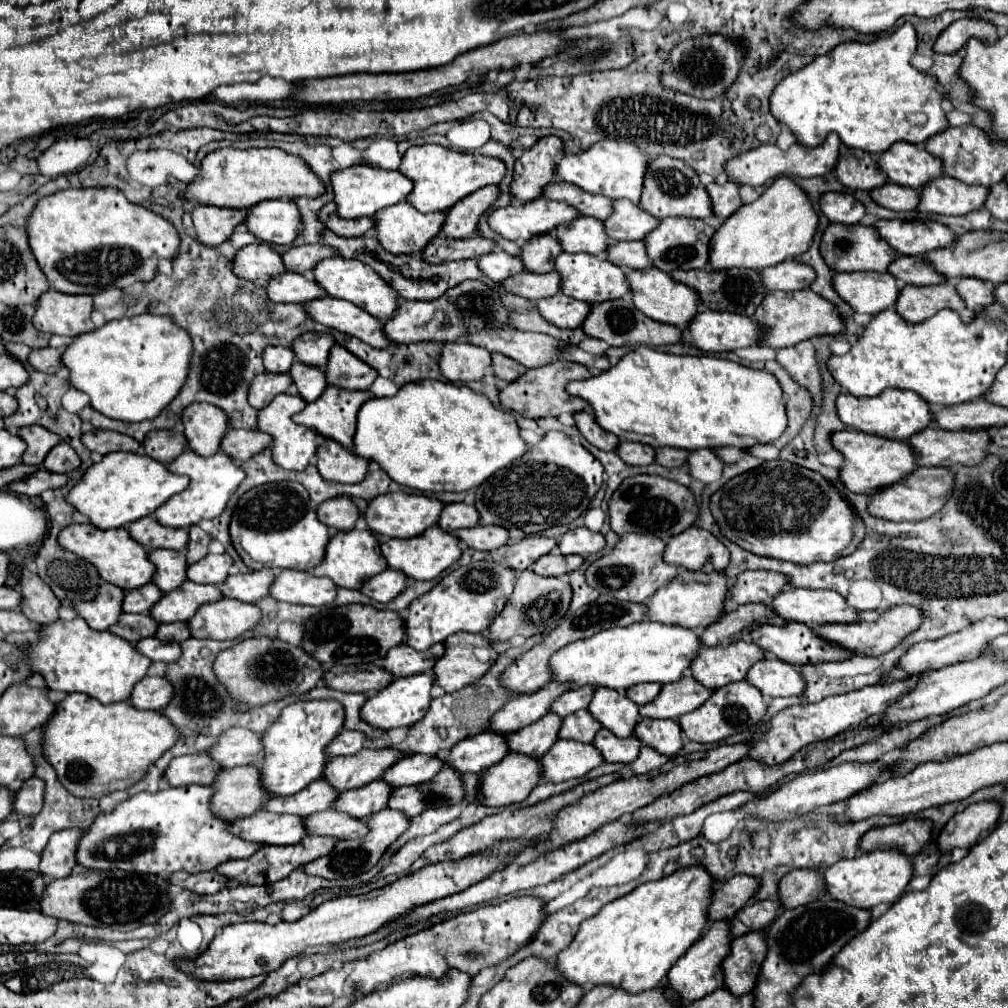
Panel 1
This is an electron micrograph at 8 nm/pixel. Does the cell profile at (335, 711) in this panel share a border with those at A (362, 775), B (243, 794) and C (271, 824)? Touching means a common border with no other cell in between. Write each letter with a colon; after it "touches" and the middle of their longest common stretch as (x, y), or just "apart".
A: touches (326, 766)
B: touches (261, 784)
C: apart

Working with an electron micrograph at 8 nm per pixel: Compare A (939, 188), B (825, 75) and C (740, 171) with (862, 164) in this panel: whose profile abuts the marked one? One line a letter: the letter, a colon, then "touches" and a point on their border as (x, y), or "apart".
A: apart
B: touches (860, 150)
C: touches (838, 159)

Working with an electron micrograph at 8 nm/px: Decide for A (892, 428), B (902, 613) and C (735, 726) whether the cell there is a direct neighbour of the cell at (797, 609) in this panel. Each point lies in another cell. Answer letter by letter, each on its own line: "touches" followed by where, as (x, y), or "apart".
A: apart
B: touches (834, 623)
C: apart

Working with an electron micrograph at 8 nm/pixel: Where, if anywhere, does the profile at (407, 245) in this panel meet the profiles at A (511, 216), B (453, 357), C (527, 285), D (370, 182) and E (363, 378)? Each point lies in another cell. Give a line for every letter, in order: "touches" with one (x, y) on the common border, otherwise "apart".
A: apart
B: apart
C: apart
D: touches (388, 207)
E: apart

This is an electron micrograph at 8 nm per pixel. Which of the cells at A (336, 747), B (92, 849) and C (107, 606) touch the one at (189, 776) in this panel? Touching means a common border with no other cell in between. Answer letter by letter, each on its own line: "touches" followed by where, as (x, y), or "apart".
A: apart
B: touches (189, 785)
C: apart

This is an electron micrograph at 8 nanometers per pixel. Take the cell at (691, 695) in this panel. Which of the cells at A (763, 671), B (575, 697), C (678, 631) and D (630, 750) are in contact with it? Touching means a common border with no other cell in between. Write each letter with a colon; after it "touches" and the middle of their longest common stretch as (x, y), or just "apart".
A: apart
B: apart
C: touches (677, 680)
D: apart

